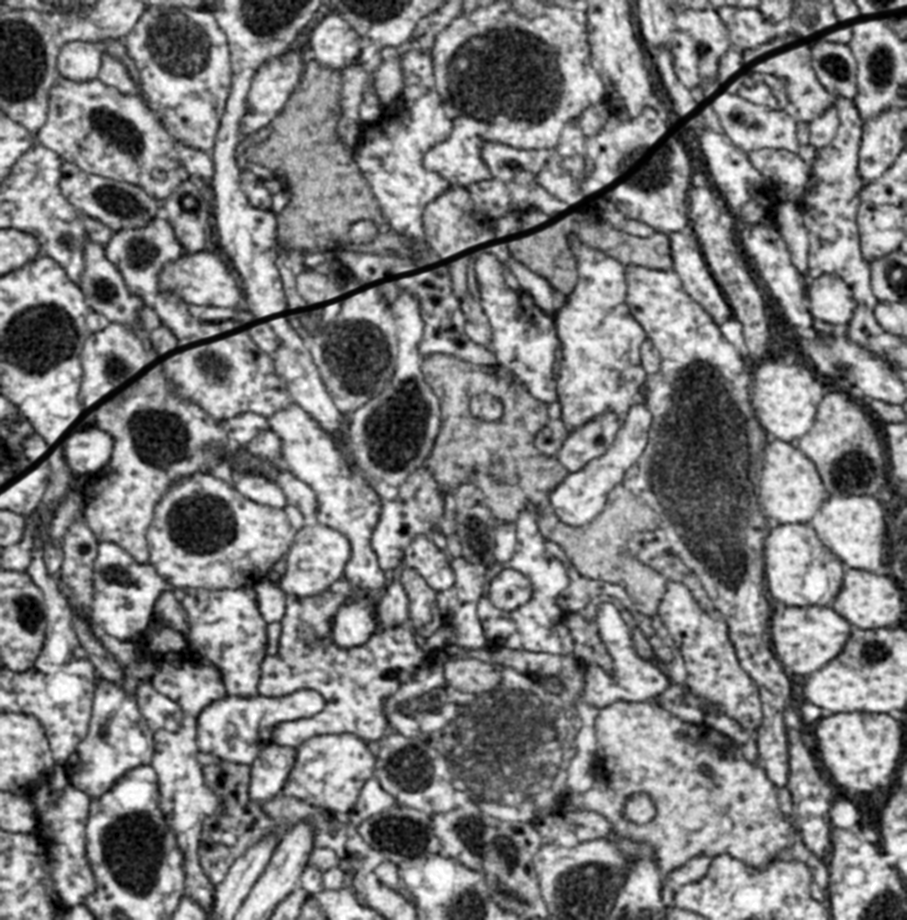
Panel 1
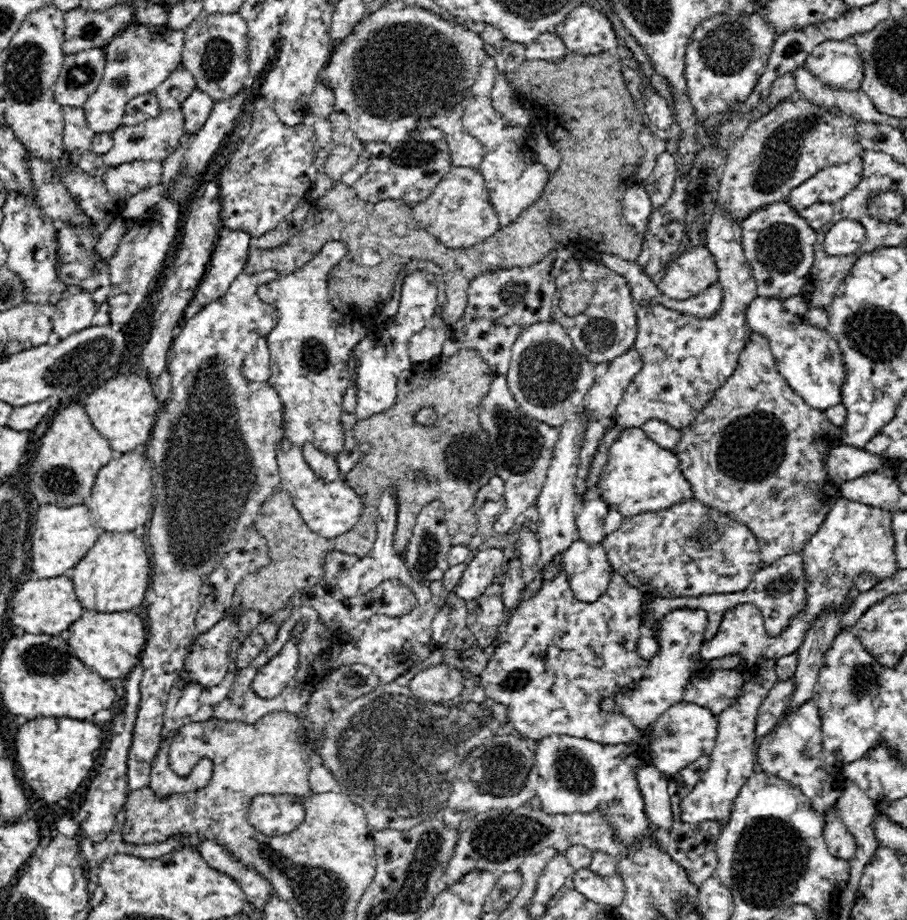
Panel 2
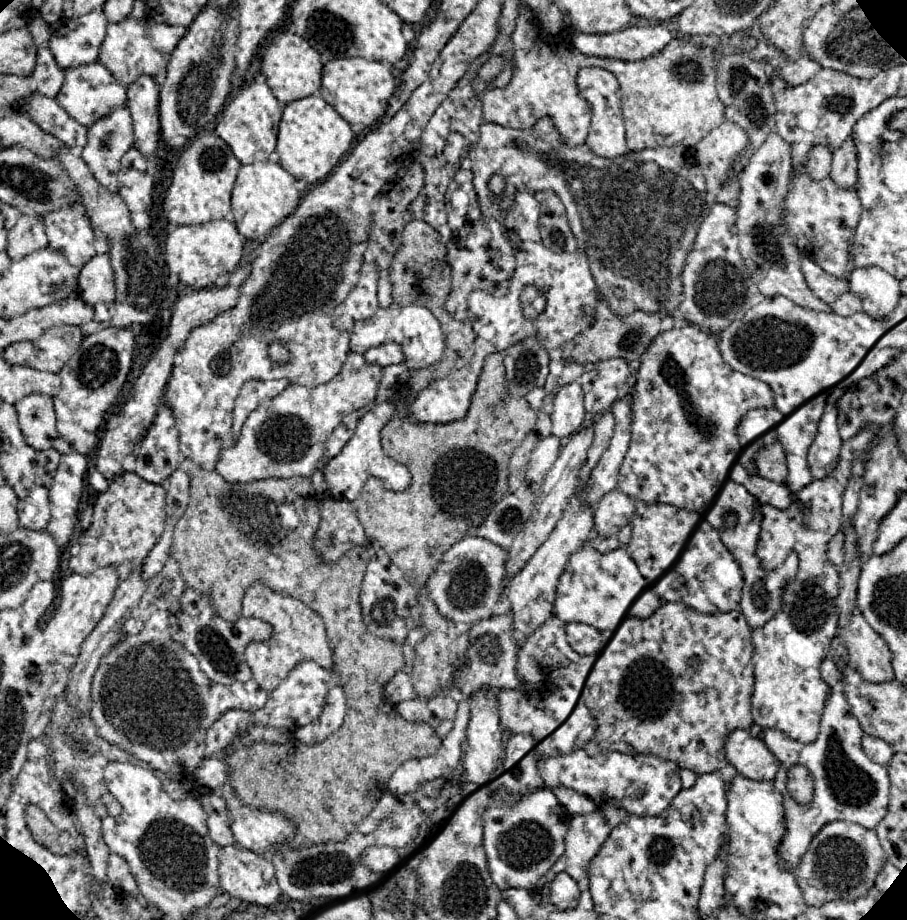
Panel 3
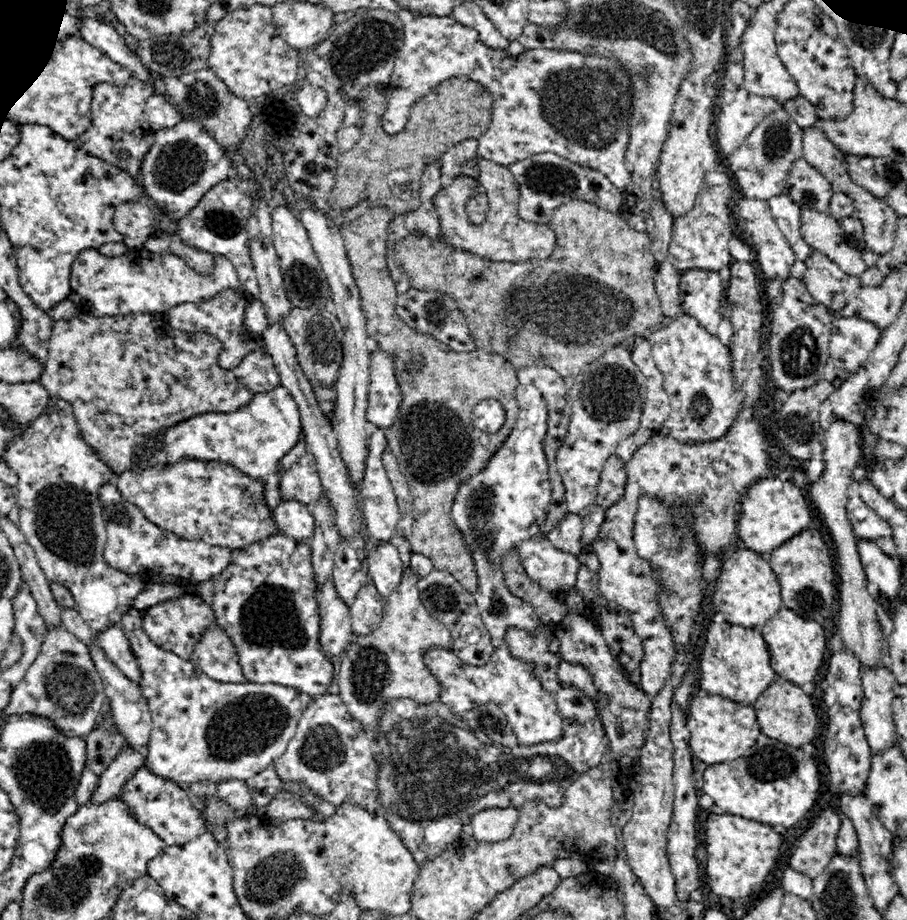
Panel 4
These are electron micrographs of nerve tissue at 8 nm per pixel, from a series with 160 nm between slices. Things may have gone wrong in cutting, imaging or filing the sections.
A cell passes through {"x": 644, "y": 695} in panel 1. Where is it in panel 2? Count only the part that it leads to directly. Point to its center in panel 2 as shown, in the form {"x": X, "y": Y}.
{"x": 274, "y": 676}

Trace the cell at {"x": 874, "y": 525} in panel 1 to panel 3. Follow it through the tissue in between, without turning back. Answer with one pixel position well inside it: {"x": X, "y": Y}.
{"x": 248, "y": 125}

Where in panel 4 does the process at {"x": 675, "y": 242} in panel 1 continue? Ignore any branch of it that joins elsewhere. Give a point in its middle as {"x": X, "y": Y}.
{"x": 702, "y": 292}

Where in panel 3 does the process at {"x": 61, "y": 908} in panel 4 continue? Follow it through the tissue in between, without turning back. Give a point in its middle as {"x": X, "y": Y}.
{"x": 808, "y": 359}

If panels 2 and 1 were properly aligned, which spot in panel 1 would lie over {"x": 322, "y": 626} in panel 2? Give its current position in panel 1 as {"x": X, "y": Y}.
{"x": 583, "y": 623}

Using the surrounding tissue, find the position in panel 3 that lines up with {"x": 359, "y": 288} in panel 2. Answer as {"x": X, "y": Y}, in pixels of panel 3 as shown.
{"x": 266, "y": 512}

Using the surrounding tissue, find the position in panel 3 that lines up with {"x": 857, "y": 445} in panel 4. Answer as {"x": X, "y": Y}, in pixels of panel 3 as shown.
{"x": 103, "y": 263}

